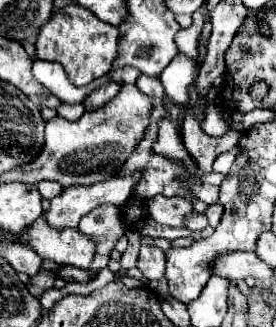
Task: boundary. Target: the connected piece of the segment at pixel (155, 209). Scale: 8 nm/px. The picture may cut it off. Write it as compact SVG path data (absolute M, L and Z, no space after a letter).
M157 194L147 202L147 216L163 226L183 226L185 214L193 212L193 206L183 196L163 196Z

